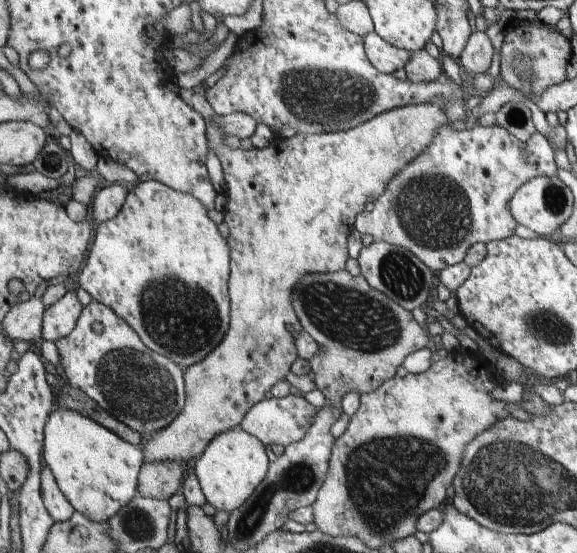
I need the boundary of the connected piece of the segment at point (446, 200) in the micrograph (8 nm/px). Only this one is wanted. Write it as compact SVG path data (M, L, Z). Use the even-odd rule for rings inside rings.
M447 122L445 126L441 126L433 138L433 143L429 144L425 151L417 156L412 163L407 164L398 176L395 176L391 182L389 182L387 190L384 195L379 196L375 203L371 204L370 209L366 209L361 212L360 216L357 216L355 229L360 234L369 234L377 240L383 240L402 248L407 248L410 252L413 252L415 256L419 257L424 264L427 264L432 271L439 275L444 271L446 267L454 266L455 264L461 263L464 257L468 253L468 249L473 244L480 243L485 245L486 243L492 243L497 240L508 239L514 235L515 227L517 222L511 214L508 204L511 202L512 197L515 195L517 188L521 187L521 184L528 183L529 180L535 178L535 176L556 176L555 173L555 162L553 162L553 150L549 148L547 140L543 138L542 133L535 132L529 136L529 140L525 143L521 143L516 137L513 137L511 133L507 133L503 128L493 125L485 128L485 126L474 125L471 129L463 129L461 131L453 130L452 122Z

